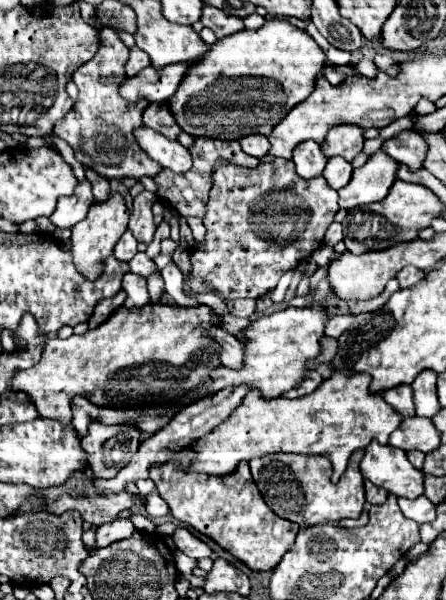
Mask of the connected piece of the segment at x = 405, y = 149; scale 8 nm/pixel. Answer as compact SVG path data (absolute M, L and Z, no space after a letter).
M403 130L399 132L399 136L393 136L387 140L387 154L397 158L411 172L417 172L421 170L423 160L427 156L427 142L423 136L411 130Z

